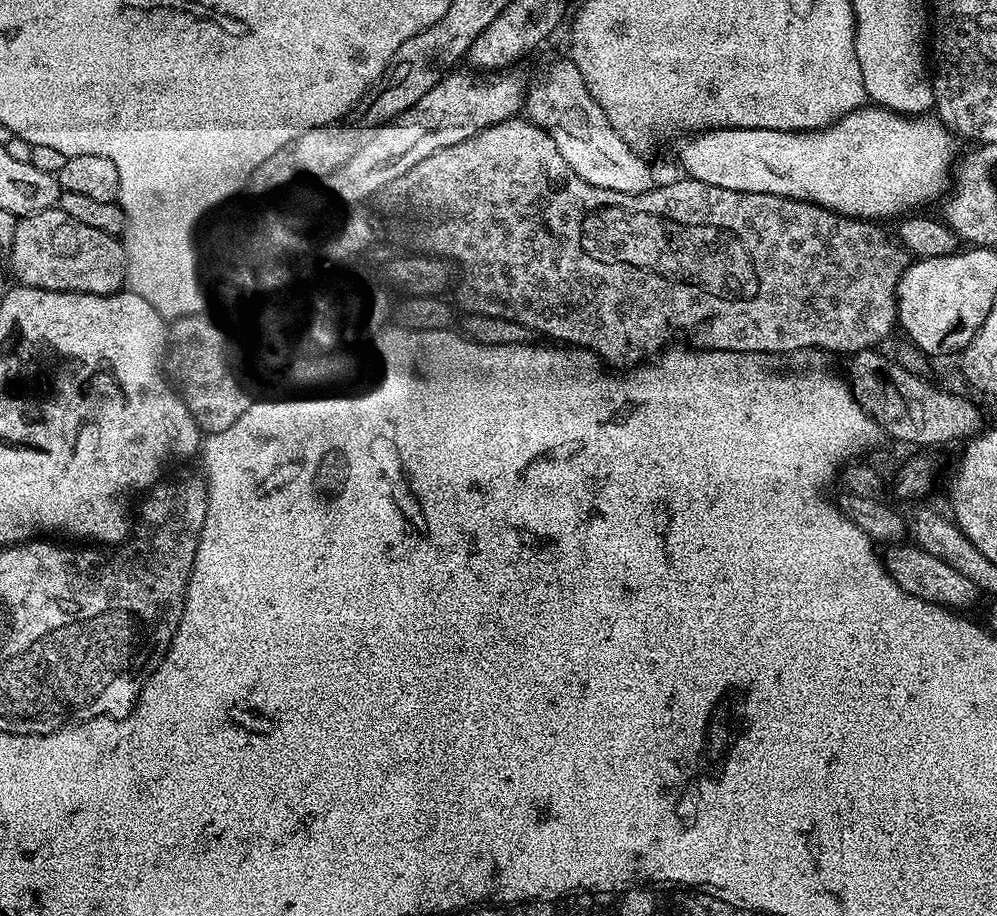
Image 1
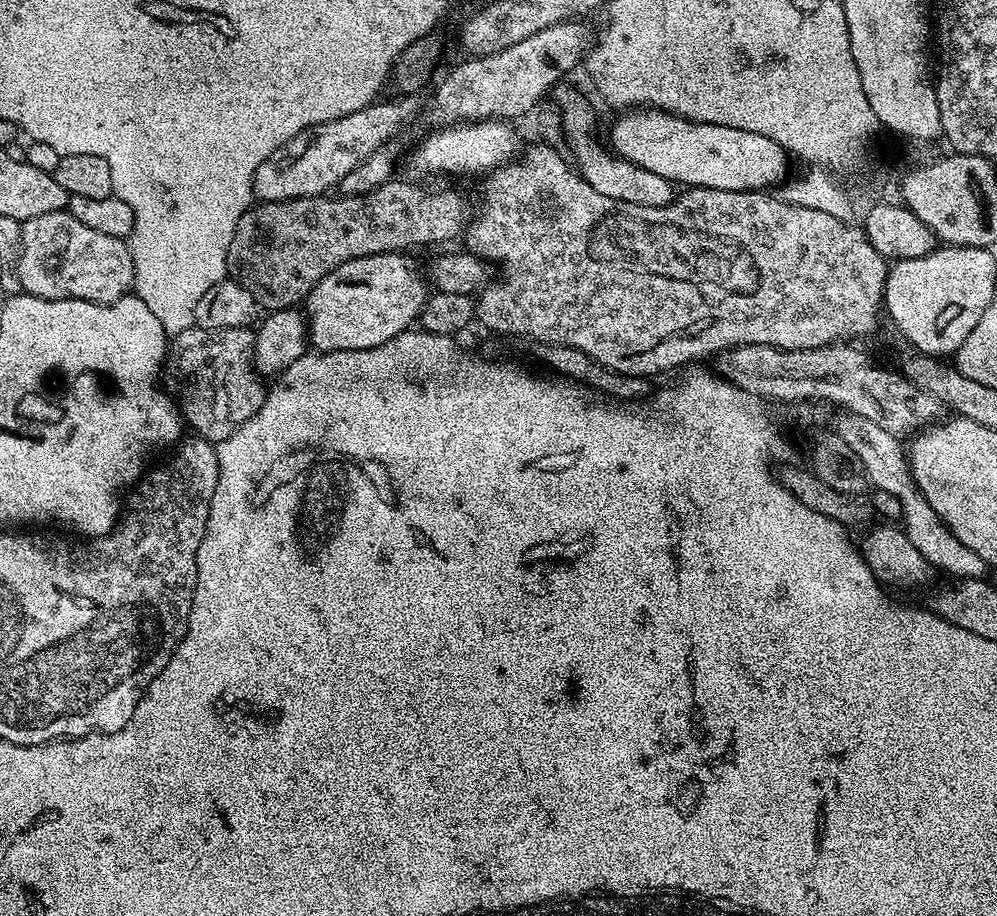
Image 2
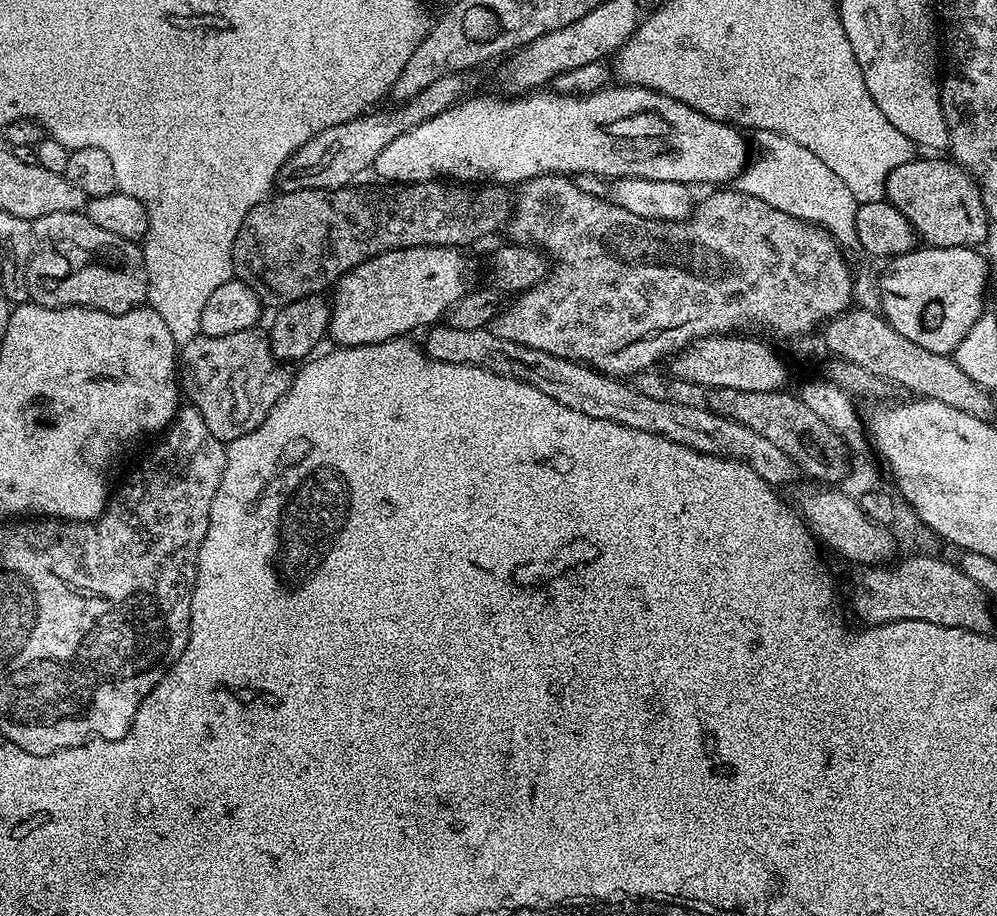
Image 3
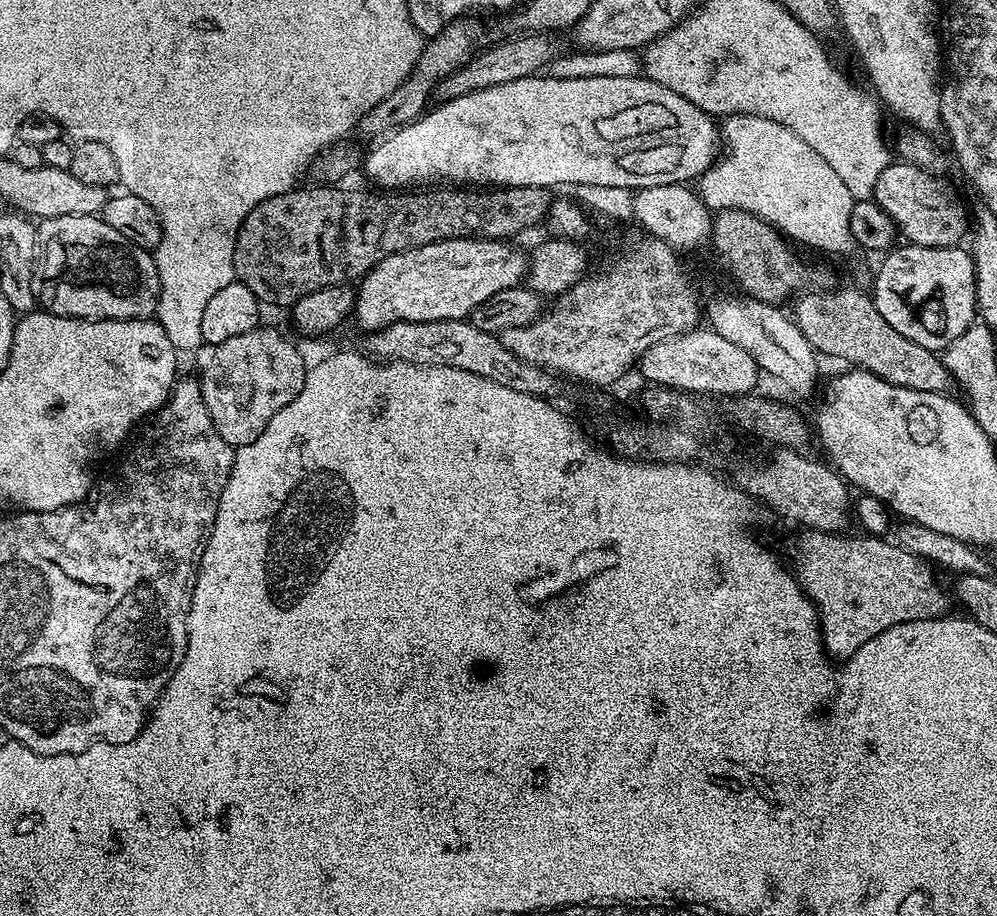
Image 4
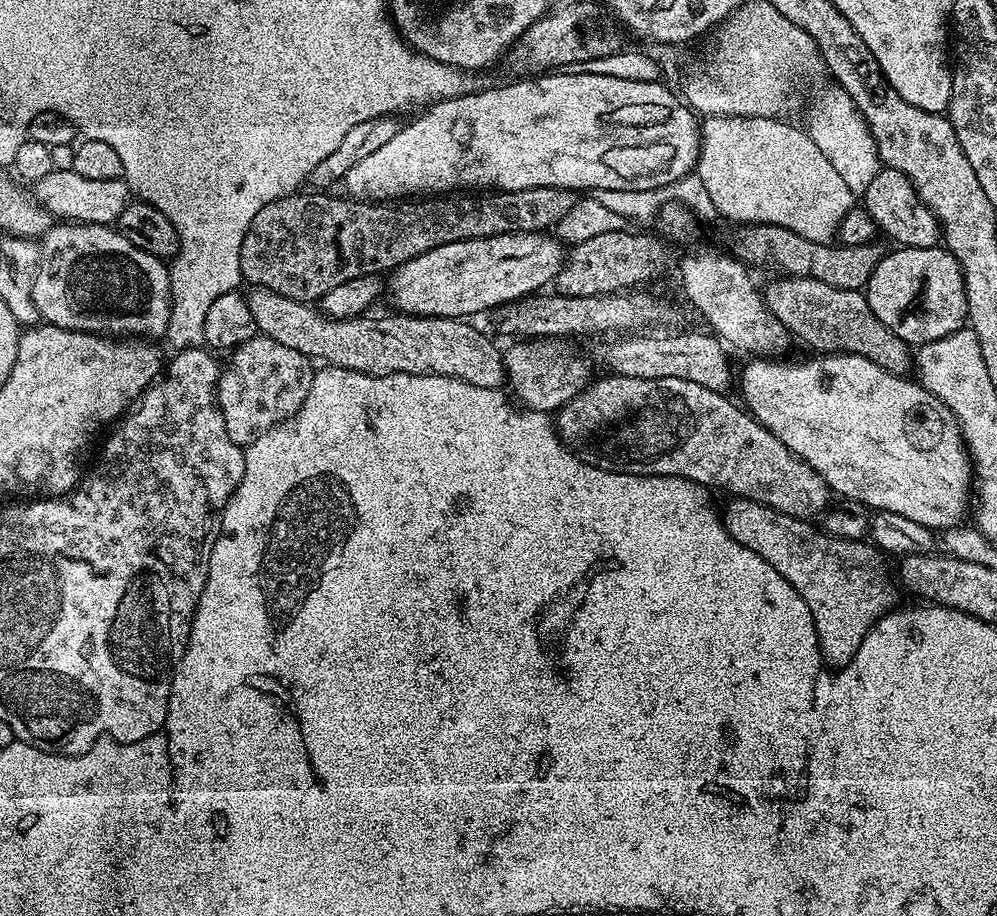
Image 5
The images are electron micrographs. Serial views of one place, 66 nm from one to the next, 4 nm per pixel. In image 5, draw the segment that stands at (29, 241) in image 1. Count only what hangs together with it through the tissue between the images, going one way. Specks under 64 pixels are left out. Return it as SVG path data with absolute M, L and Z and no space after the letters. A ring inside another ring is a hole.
M56 222L44 233L39 245L40 265L32 301L38 306L43 323L109 338L160 338L167 333L172 309L172 277L163 259L139 249L115 227L106 224Z

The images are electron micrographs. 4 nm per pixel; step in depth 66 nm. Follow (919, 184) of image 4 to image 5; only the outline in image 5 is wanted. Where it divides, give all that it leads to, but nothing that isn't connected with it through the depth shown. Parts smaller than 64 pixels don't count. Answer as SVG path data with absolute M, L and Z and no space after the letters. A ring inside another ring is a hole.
M881 167L880 172L866 186L862 194L862 206L870 214L873 225L880 228L892 240L897 240L897 245L906 248L935 248L941 243L941 225L927 207L920 200L910 178L902 174L902 170Z

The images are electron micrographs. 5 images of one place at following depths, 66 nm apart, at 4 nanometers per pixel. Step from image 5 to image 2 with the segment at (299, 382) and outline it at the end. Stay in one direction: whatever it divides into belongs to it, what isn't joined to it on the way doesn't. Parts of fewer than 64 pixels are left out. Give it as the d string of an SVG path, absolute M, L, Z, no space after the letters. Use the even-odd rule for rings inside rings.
M195 326L171 337L166 353L166 376L172 379L171 391L185 425L203 440L219 442L230 438L234 430L258 414L266 384L252 365L255 337L252 328Z

